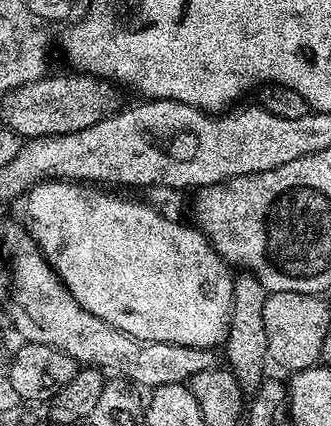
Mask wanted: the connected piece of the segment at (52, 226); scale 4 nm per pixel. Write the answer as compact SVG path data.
M43 179L29 188L23 196L23 202L25 202L24 227L29 229L29 237L37 243L37 248L45 255L46 262L52 266L53 273L61 279L62 284L67 286L71 298L75 298L75 302L79 302L79 306L83 306L83 310L95 314L95 318L103 318L103 322L107 322L135 338L210 350L216 349L216 344L217 347L224 345L225 338L229 334L231 298L233 297L234 273L231 271L230 265L222 260L209 244L209 239L195 226L165 218L161 212L157 212L144 199L124 200L123 197L116 196L113 192L116 191L106 190L101 186L90 186L85 182Z

